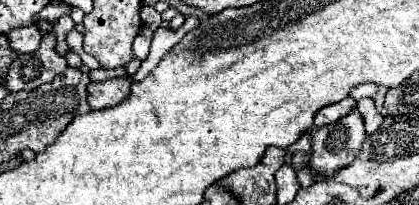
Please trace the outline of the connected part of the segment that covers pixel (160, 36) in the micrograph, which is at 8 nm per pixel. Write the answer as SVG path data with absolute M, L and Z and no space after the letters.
M190 16L176 32L172 32L172 30L168 30L168 28L158 28L158 30L154 32L154 40L152 40L150 54L148 54L148 58L142 62L142 66L138 68L138 72L134 74L134 80L138 82L138 80L146 78L146 76L156 68L156 64L162 60L162 56L164 56L174 44L178 44L186 32L190 32L190 30L196 28L196 26L198 26L198 18L196 18L196 16Z

